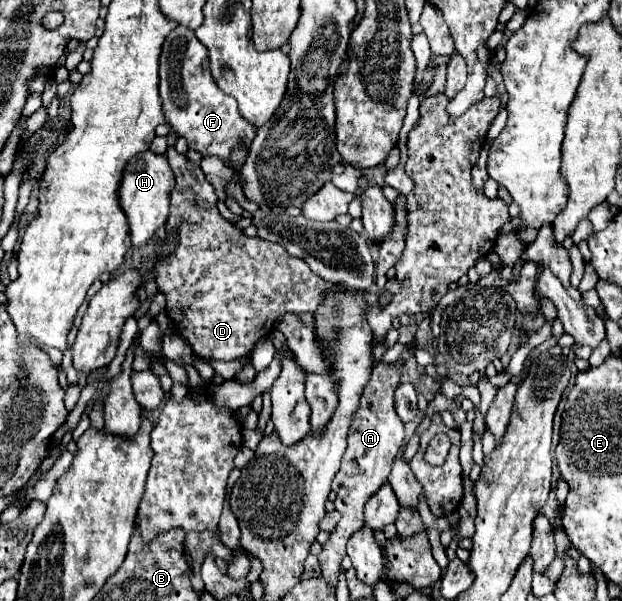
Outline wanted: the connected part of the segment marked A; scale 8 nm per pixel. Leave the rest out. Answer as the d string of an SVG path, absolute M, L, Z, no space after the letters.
M378 363L372 369L372 377L362 393L360 409L354 413L354 419L348 431L348 447L342 457L340 471L336 473L332 481L332 491L336 493L334 505L342 517L336 529L330 533L328 541L322 545L322 551L318 557L320 567L322 567L322 577L328 577L330 585L336 585L336 579L342 567L342 557L346 555L348 539L364 525L366 501L386 483L392 461L396 459L400 445L404 441L404 423L394 411L394 391L400 385L400 377L402 377L400 363Z

